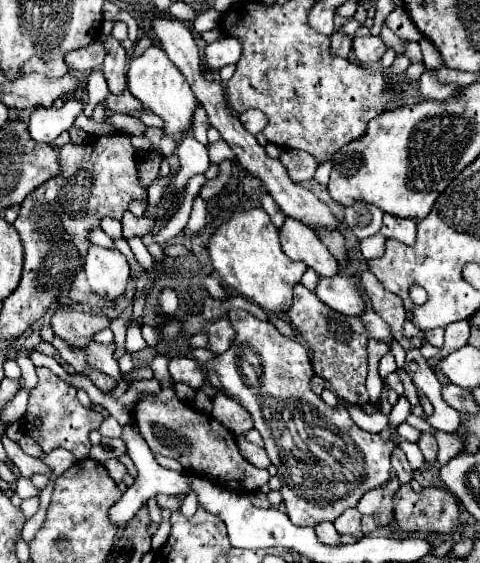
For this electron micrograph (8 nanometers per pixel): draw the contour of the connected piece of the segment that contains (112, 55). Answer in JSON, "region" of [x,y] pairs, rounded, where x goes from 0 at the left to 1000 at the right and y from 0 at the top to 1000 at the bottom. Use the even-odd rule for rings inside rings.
{"region":[[[233,62],[213,66],[217,83],[221,83],[221,105],[217,105],[217,133],[225,144],[225,158],[238,169],[254,169],[263,158],[263,126],[267,126],[267,98],[250,73],[242,73]]]}

